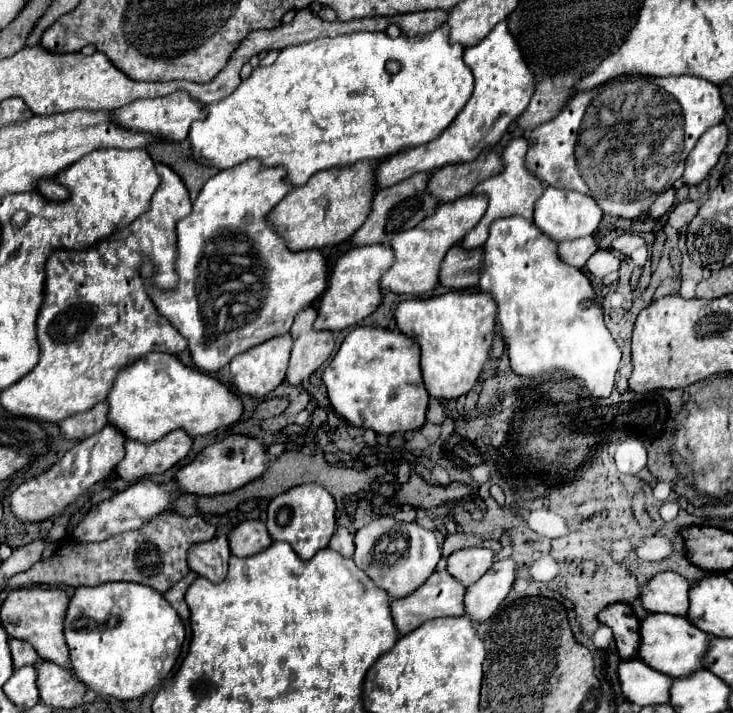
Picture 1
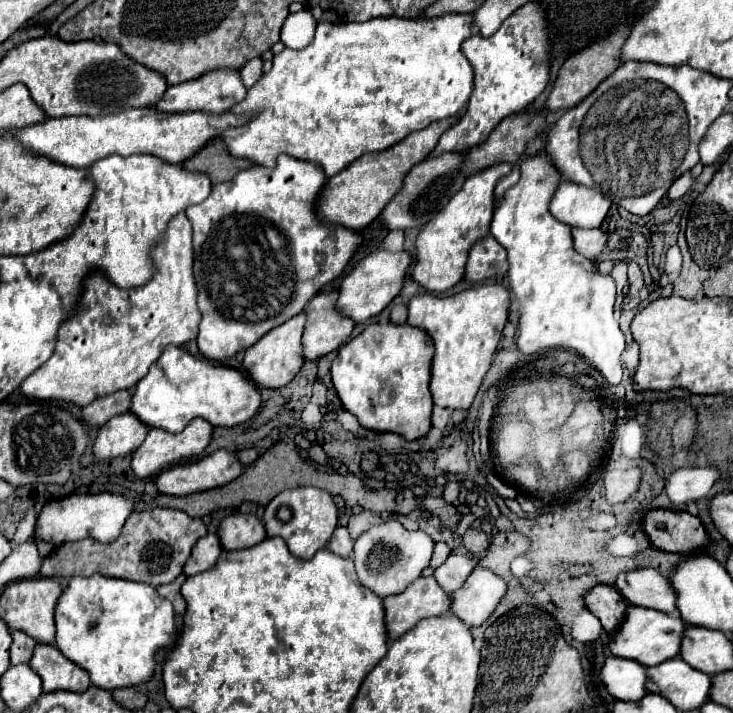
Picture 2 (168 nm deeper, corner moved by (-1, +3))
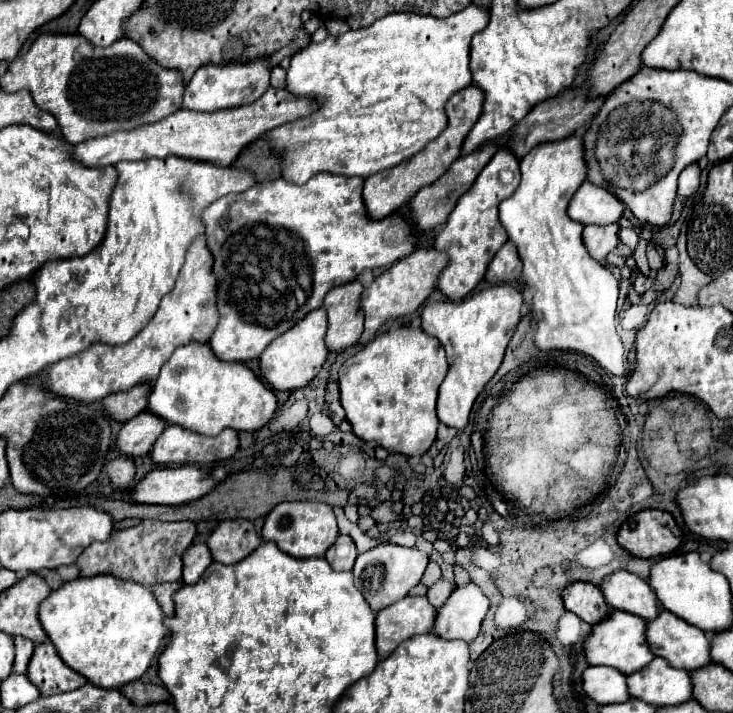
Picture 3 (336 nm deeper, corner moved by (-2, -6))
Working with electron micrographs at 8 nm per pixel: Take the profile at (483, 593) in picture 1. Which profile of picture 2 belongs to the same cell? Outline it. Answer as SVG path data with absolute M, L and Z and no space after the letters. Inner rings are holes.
M478 567L466 579L462 589L452 593L452 597L456 597L452 601L452 613L466 625L478 627L492 615L500 599L506 595L506 589L508 583L500 575Z

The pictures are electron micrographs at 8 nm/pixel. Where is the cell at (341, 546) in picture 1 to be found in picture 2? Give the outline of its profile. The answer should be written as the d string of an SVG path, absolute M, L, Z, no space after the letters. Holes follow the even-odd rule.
M336 527L330 543L328 543L328 549L340 557L350 557L352 555L352 547L354 547L354 539L350 537L348 529L346 527Z

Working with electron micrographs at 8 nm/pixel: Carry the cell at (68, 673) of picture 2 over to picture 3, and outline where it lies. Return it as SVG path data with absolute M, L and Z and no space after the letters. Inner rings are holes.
M51 642L39 644L33 652L33 658L29 662L27 678L39 688L41 696L71 692L81 688L87 680L65 666L65 662L59 658L55 646Z

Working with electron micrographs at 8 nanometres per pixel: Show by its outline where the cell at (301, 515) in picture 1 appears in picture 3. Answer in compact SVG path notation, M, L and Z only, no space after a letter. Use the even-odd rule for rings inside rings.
M281 502L265 518L263 538L275 542L283 552L293 558L325 556L327 548L337 540L337 520L333 508L321 502Z

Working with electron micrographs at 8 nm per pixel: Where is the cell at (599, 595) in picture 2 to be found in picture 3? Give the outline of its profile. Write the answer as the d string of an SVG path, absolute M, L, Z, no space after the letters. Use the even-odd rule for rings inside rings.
M571 582L561 590L563 606L587 624L597 624L609 614L609 606L597 586L589 582Z

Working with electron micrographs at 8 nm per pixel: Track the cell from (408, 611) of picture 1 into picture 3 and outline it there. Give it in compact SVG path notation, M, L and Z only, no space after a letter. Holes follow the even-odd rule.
M405 596L401 600L397 600L395 604L383 608L377 612L377 620L375 620L375 646L377 646L377 654L379 658L387 658L403 640L417 636L417 634L427 634L433 628L435 622L435 608L427 602L427 596Z

